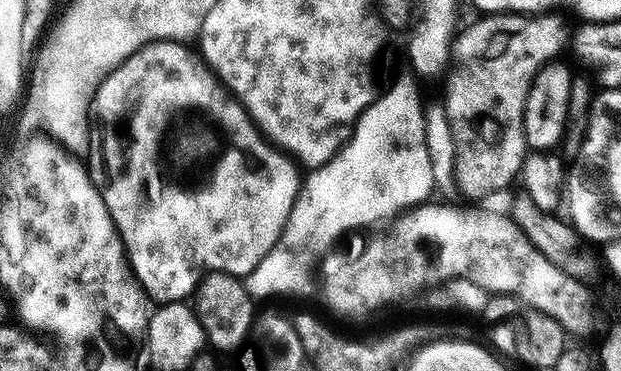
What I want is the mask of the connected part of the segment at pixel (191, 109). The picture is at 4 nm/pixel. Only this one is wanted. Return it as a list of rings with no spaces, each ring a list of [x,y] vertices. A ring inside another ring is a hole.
[[[150,42],[148,46],[141,47],[133,56],[129,56],[99,85],[93,103],[93,114],[103,125],[103,162],[107,165],[107,187],[102,187],[101,193],[109,216],[113,220],[119,239],[123,242],[123,249],[127,251],[127,261],[135,279],[143,285],[148,299],[155,304],[183,302],[194,295],[199,281],[208,272],[226,272],[236,276],[246,276],[261,264],[261,260],[277,244],[285,224],[289,220],[289,212],[299,194],[301,185],[300,167],[284,151],[276,148],[268,139],[264,138],[255,121],[247,114],[247,109],[242,106],[235,95],[220,82],[219,78],[211,71],[210,66],[190,45],[182,42]],[[199,114],[204,122],[198,126],[195,121]],[[199,134],[203,138],[220,138],[227,147],[210,162],[209,159],[218,152],[219,146],[215,142],[203,142],[199,146]],[[199,173],[207,174],[199,182]]]

